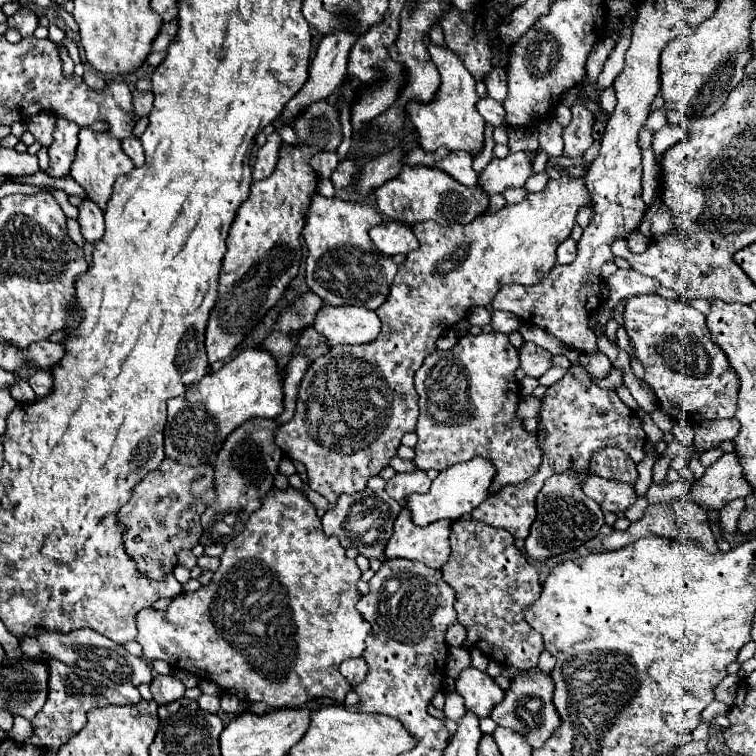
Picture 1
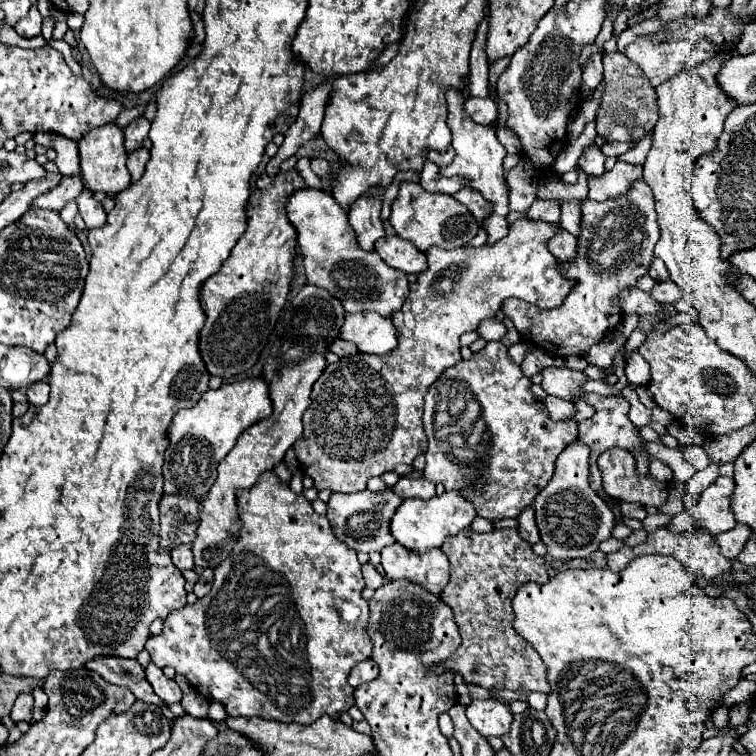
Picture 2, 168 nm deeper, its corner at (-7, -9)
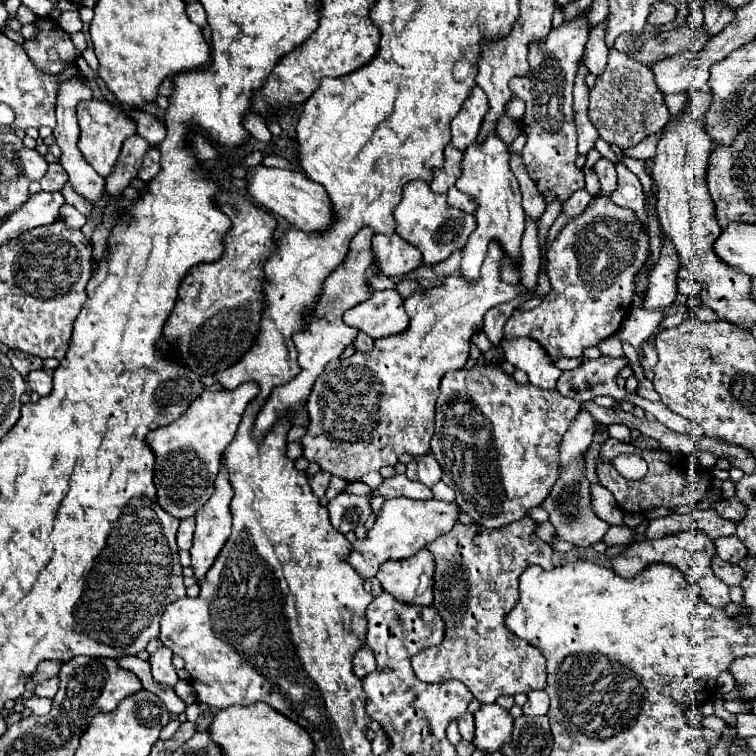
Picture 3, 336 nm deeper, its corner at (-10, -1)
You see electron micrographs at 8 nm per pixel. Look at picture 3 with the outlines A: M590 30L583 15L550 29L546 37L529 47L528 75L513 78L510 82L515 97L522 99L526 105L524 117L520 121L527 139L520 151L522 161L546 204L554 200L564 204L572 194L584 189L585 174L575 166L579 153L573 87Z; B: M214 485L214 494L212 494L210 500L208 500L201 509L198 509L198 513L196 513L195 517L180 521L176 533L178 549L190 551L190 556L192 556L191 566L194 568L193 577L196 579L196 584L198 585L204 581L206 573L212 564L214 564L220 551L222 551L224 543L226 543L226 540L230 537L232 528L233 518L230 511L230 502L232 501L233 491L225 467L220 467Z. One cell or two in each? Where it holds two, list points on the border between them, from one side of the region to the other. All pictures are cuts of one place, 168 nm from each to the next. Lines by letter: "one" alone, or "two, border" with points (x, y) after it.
A: one
B: two, border (195, 517), (193, 534), (190, 550)

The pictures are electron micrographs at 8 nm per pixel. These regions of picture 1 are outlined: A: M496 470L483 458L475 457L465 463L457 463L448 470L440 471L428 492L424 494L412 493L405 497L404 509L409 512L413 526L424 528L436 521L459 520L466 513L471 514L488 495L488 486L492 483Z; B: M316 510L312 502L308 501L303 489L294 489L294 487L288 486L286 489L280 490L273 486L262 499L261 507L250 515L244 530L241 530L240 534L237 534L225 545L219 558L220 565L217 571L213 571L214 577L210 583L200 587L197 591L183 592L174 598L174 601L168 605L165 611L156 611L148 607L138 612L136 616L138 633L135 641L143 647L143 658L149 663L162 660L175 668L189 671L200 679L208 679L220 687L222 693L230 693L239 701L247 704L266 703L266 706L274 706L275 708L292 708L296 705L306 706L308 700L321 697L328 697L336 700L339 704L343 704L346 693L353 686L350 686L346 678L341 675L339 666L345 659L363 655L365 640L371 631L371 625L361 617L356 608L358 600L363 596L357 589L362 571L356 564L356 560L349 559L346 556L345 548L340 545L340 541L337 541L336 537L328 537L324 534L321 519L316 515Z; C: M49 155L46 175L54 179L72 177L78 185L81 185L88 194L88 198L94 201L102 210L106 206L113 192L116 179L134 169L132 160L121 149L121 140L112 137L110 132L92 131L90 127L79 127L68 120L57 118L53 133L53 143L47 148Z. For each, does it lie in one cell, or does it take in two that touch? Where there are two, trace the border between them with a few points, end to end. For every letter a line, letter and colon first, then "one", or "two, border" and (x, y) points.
A: one
B: one
C: two, border (80, 127), (77, 132), (78, 141), (69, 175)

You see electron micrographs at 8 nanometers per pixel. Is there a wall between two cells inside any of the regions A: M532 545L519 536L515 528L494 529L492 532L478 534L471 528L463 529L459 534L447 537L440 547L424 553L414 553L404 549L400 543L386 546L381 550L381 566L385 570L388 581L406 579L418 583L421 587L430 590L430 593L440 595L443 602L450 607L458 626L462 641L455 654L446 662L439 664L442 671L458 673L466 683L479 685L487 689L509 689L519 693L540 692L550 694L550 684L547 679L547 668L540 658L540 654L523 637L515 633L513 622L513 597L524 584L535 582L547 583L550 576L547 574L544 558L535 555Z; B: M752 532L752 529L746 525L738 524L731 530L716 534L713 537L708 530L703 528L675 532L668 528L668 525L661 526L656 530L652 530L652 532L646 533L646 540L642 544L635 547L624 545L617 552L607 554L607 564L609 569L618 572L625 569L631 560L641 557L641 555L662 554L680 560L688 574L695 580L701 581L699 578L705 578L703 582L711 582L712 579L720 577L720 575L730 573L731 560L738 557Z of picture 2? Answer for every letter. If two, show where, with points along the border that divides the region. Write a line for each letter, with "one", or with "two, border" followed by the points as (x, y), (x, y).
A: two, border (440, 546), (440, 549), (448, 557), (449, 562), (449, 578), (441, 594)
B: two, border (714, 537), (719, 552), (731, 559)

